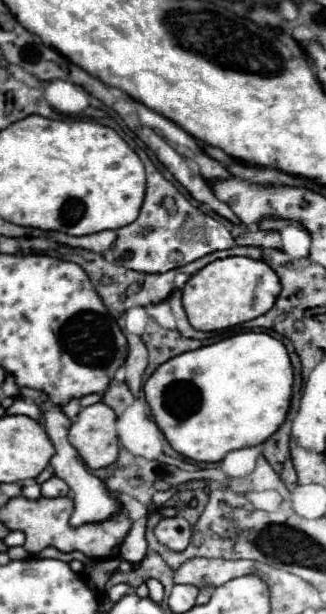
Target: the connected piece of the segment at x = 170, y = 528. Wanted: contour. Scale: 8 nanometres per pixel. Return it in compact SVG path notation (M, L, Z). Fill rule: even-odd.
M165 517L155 527L155 537L173 551L183 551L191 539L191 525L183 517Z

